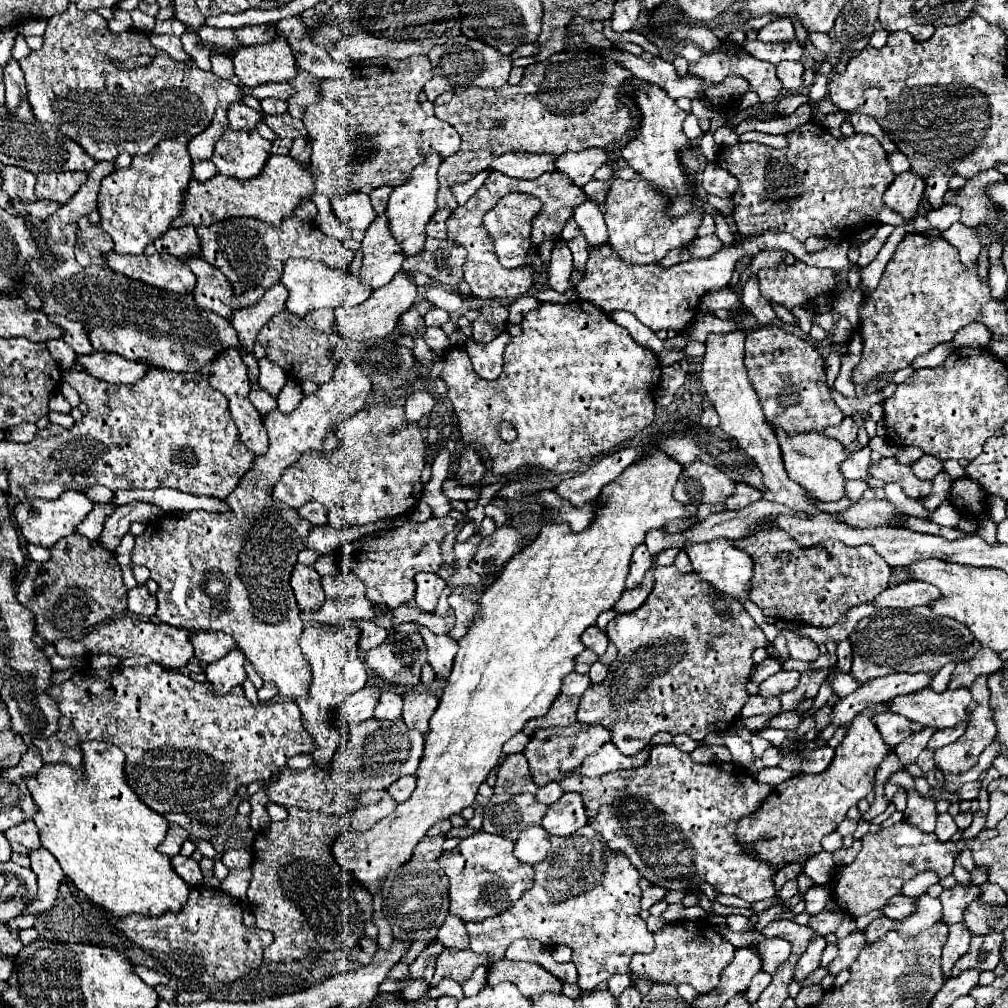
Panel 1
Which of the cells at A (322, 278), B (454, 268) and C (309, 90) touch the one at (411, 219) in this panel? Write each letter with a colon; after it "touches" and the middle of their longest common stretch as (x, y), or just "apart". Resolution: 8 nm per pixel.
A: apart
B: touches (420, 252)
C: apart

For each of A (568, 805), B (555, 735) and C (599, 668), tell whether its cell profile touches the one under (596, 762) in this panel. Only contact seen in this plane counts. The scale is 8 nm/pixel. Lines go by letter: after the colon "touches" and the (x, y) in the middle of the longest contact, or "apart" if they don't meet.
A: apart
B: touches (594, 752)
C: apart

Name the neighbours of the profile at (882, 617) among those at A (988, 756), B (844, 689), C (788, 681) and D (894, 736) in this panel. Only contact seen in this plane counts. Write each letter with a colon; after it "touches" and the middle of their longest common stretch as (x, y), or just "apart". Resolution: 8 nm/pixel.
A: apart
B: touches (854, 678)
C: apart
D: apart

